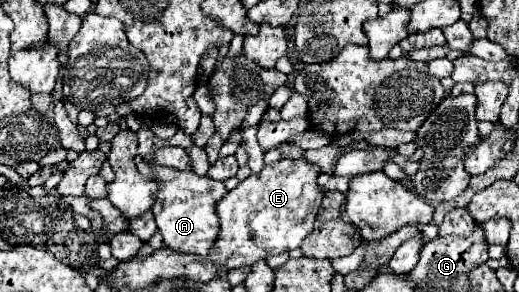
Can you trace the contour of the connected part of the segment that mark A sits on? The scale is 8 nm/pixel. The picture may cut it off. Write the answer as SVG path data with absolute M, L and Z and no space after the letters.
M141 161L137 167L143 175L149 175L161 183L161 193L157 193L153 215L157 221L157 229L163 235L163 245L183 253L207 255L219 235L219 217L215 211L215 203L227 193L227 189L223 191L223 181L201 177L195 171L151 167L151 163L147 161Z

